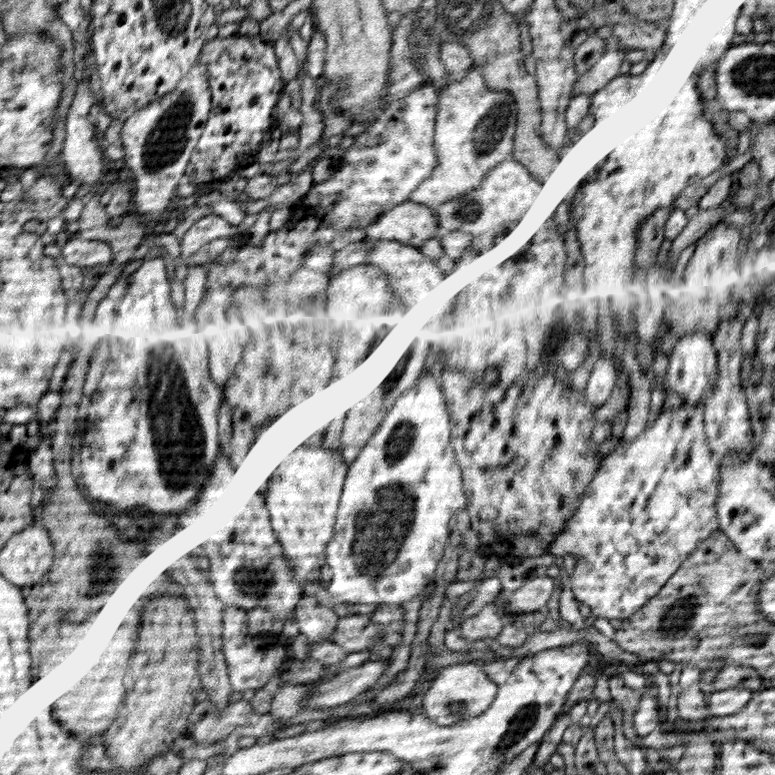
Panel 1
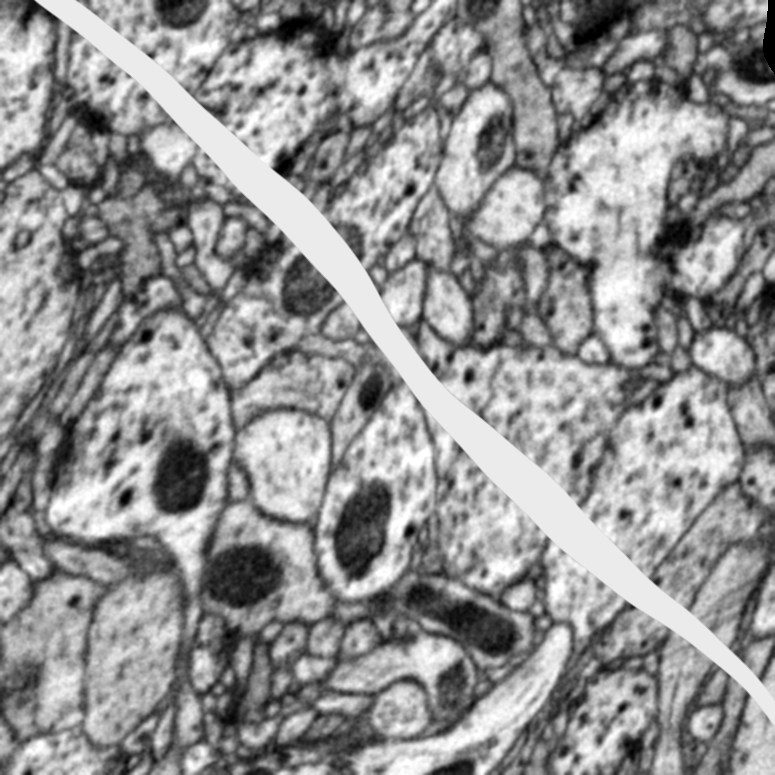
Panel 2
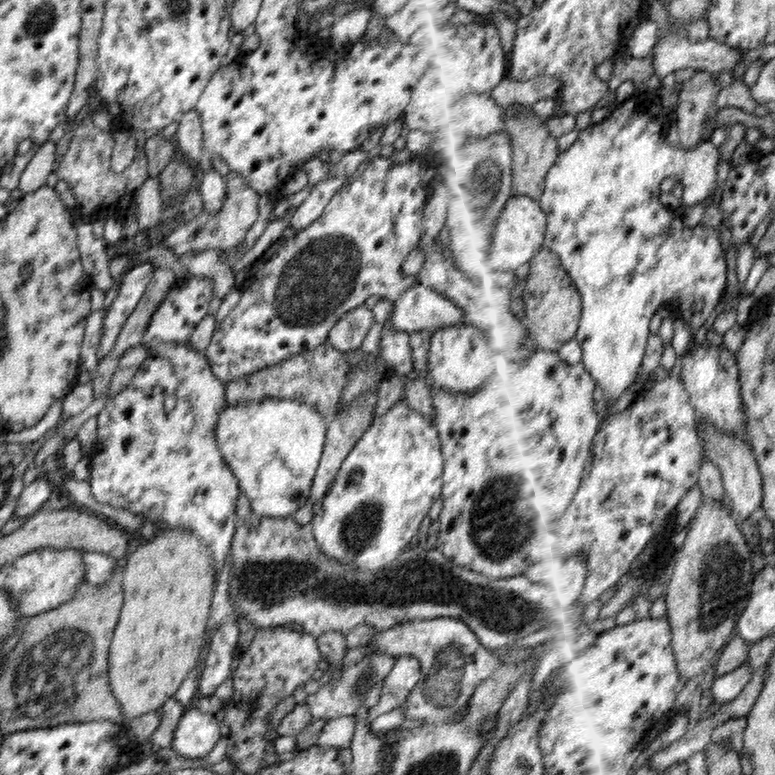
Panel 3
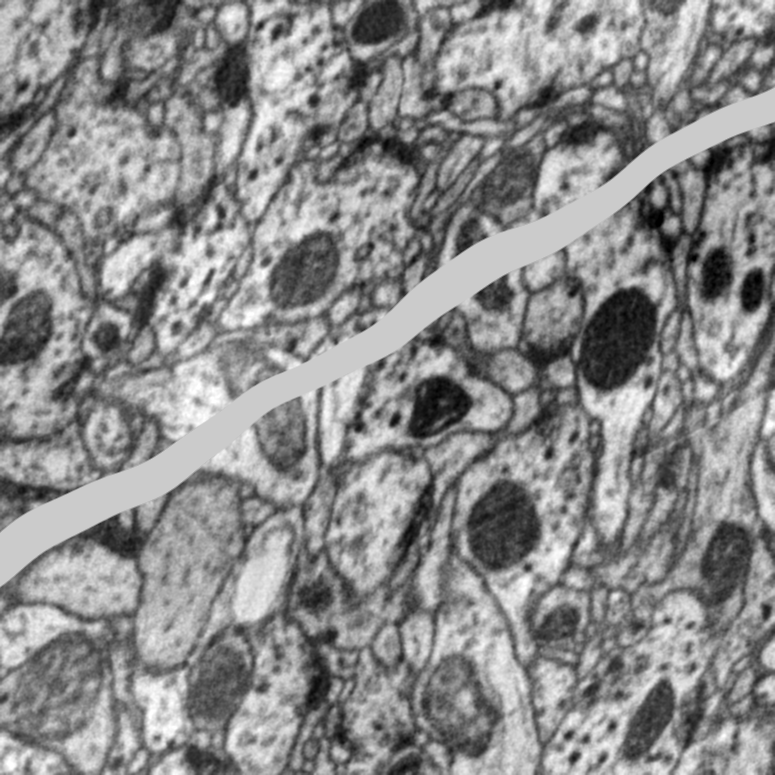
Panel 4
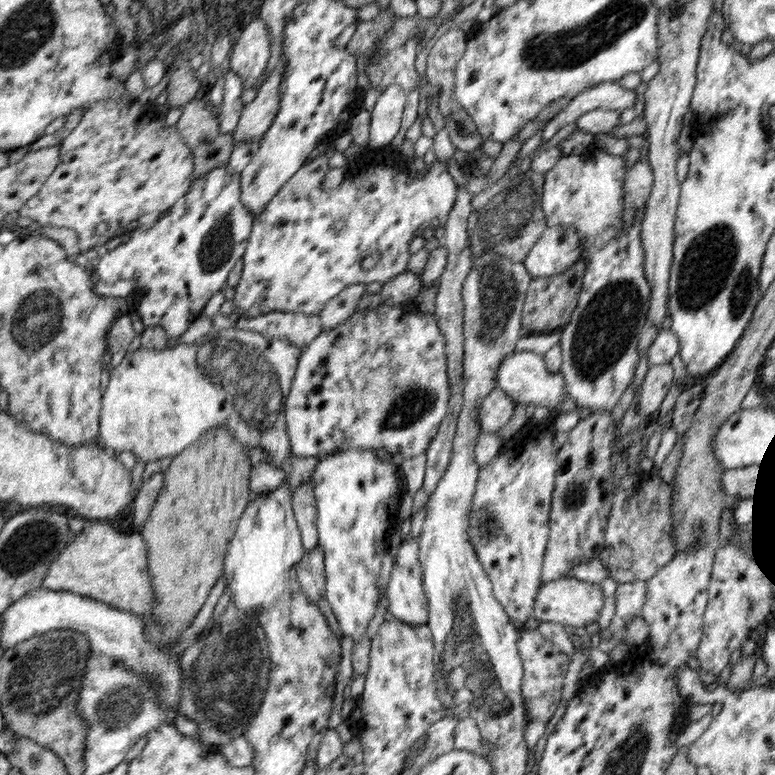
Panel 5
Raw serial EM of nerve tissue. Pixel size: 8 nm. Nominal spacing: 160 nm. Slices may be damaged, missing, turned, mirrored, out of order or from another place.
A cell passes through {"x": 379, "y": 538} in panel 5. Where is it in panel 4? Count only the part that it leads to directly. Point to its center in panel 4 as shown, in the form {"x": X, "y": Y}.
{"x": 378, "y": 510}

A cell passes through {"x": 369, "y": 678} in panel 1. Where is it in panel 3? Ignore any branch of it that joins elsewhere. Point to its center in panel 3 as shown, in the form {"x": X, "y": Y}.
{"x": 454, "y": 665}

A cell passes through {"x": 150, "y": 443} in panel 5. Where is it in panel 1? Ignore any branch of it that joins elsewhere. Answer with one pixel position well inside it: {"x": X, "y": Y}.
{"x": 303, "y": 504}

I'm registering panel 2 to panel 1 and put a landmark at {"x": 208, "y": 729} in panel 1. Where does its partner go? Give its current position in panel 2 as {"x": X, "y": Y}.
{"x": 175, "y": 731}

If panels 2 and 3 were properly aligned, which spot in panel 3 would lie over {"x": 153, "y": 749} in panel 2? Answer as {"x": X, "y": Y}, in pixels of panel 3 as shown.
{"x": 179, "y": 739}

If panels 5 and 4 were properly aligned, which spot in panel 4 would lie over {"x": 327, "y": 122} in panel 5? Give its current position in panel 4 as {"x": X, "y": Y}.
{"x": 315, "y": 116}

